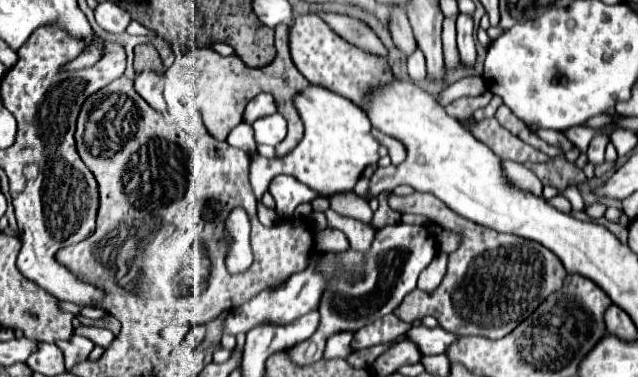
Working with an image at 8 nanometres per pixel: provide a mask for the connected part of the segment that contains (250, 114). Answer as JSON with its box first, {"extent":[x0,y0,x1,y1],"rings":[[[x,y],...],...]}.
{"extent":[243,94,277,124],"rings":[[[259,94],[259,96],[255,96],[255,98],[247,104],[245,114],[243,114],[243,120],[245,120],[247,124],[253,124],[257,118],[269,116],[269,114],[273,114],[273,112],[277,112],[277,106],[275,106],[275,102],[273,102],[273,96],[271,96],[271,94]]]}

